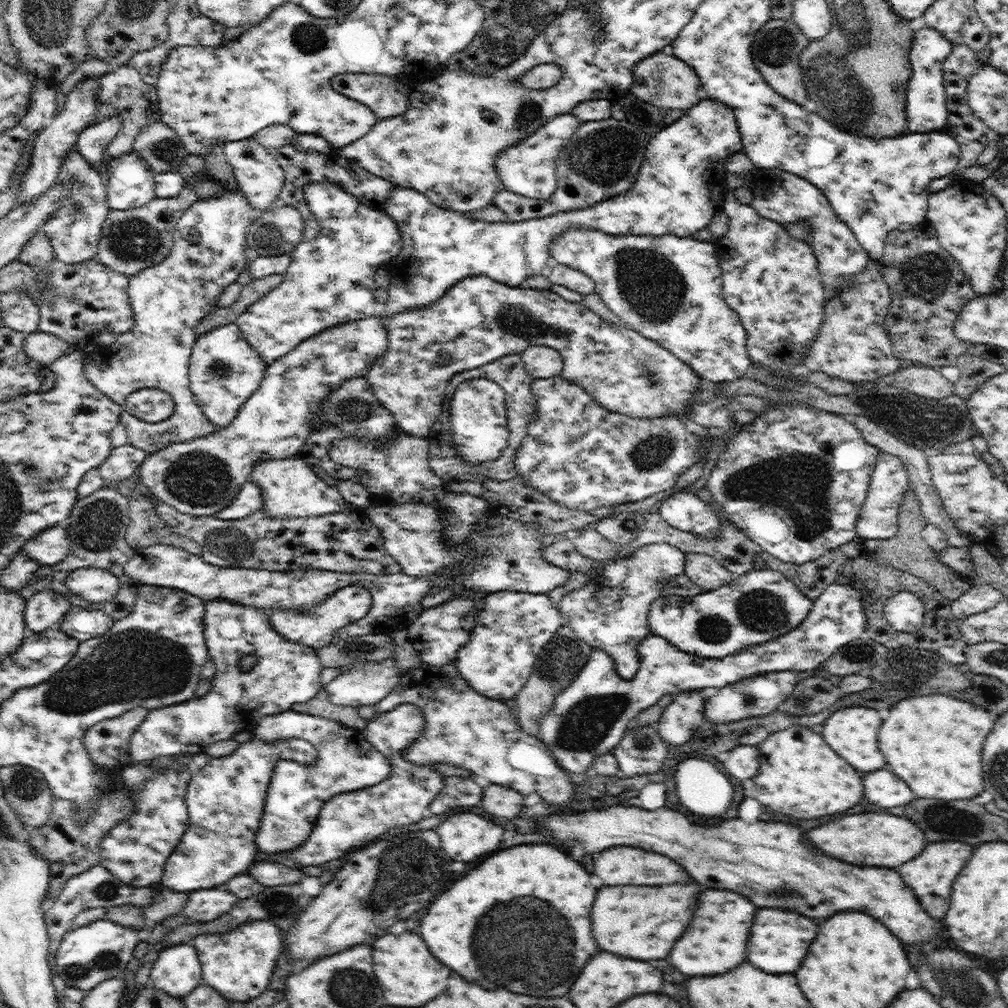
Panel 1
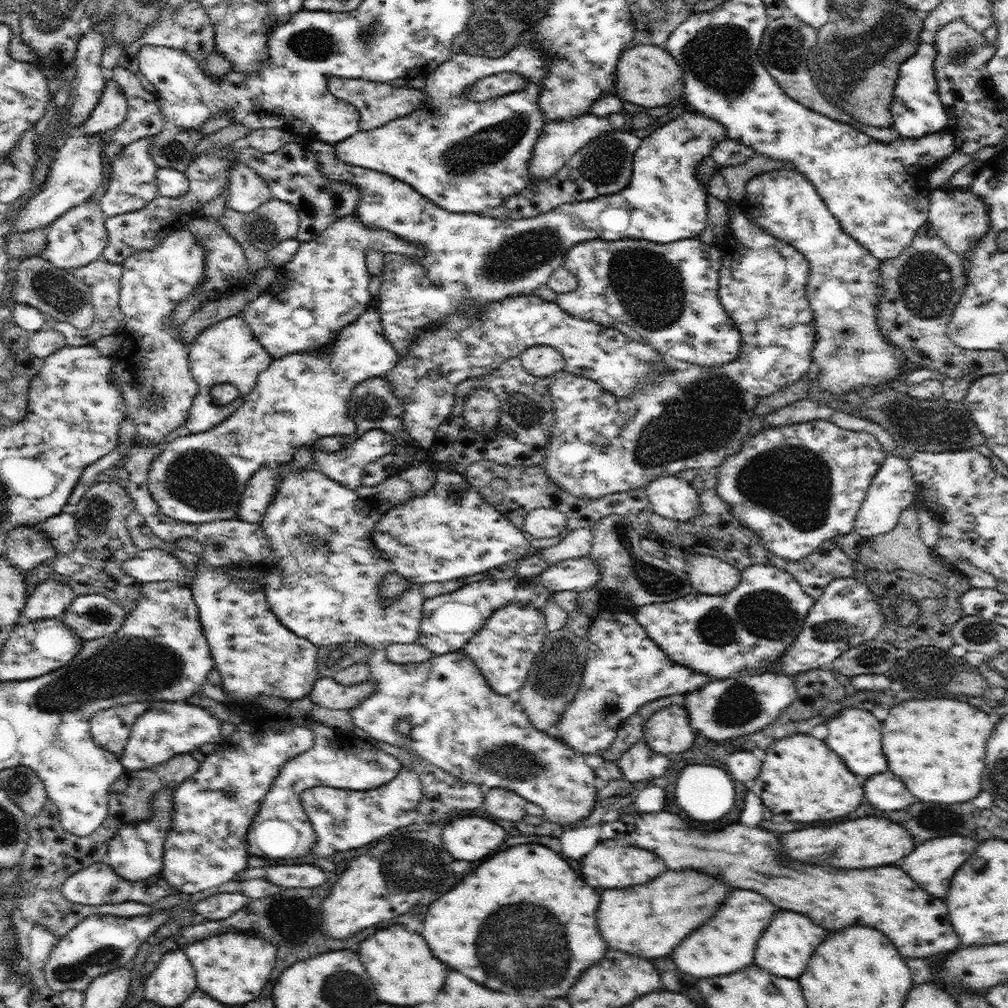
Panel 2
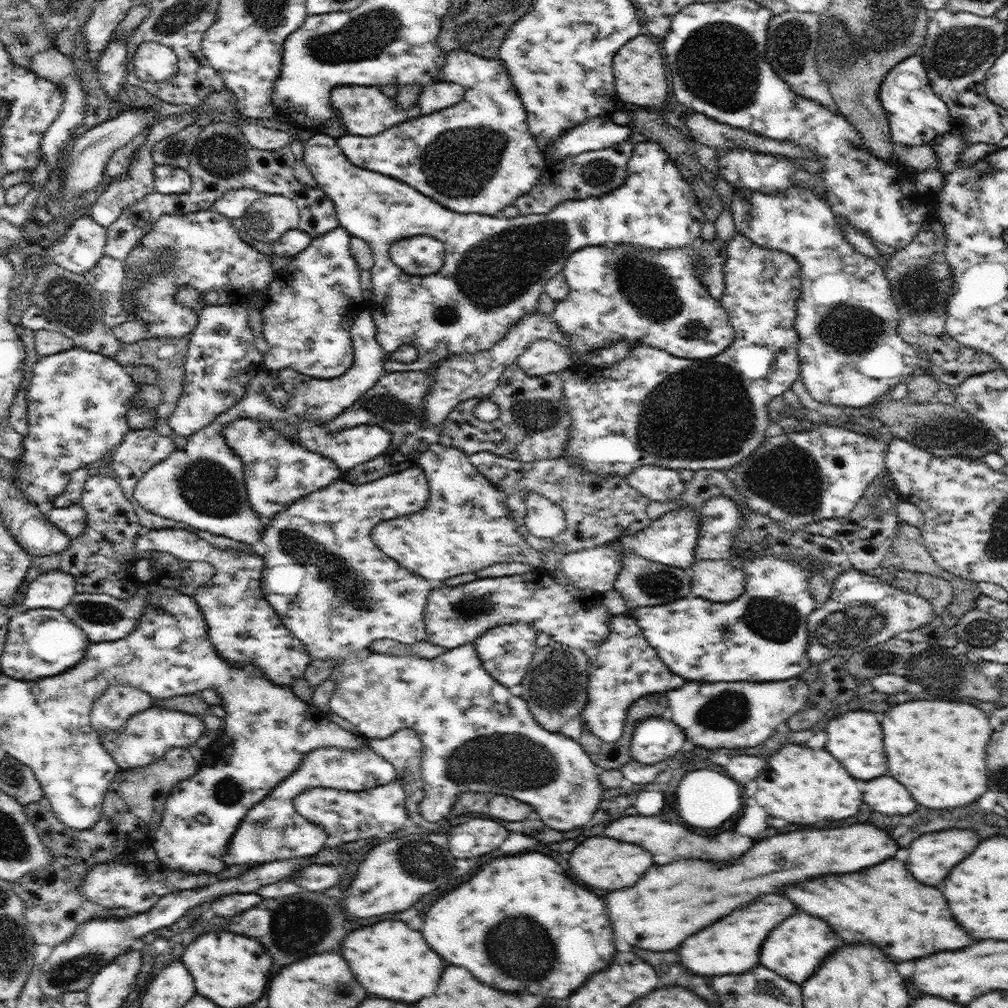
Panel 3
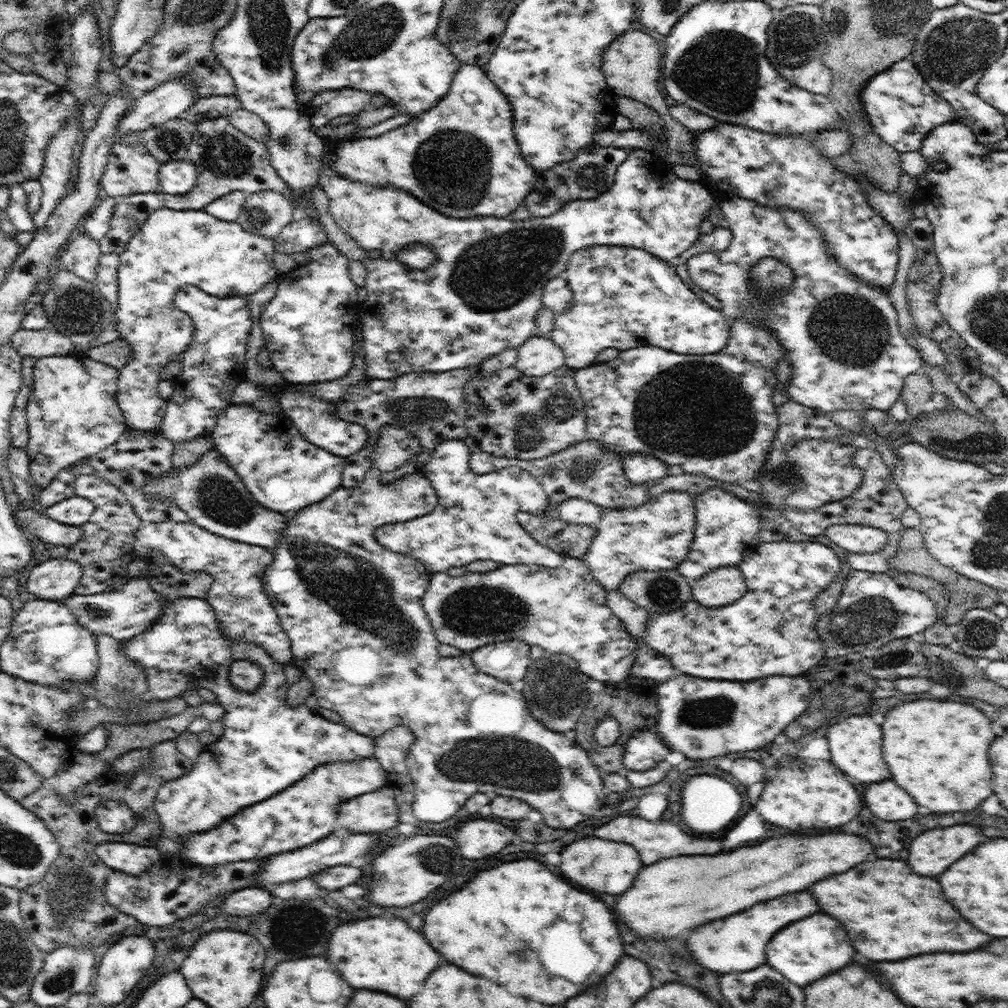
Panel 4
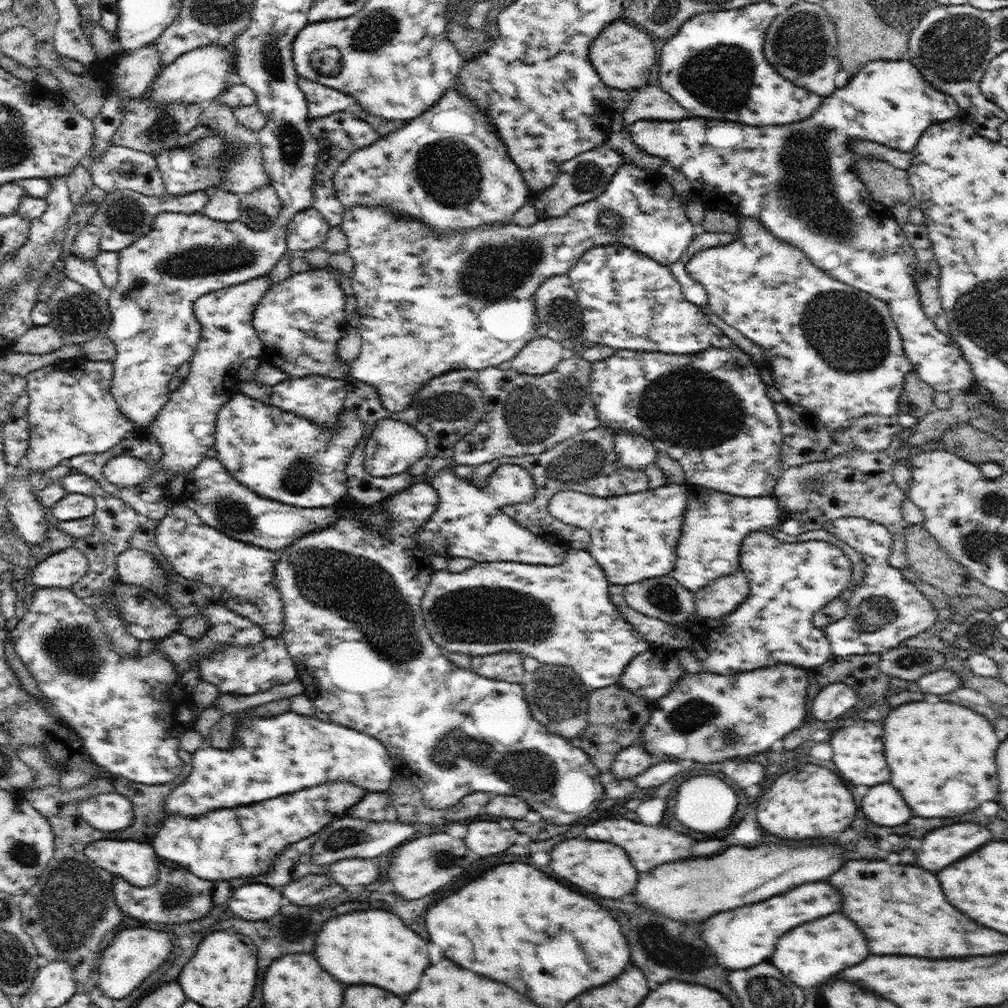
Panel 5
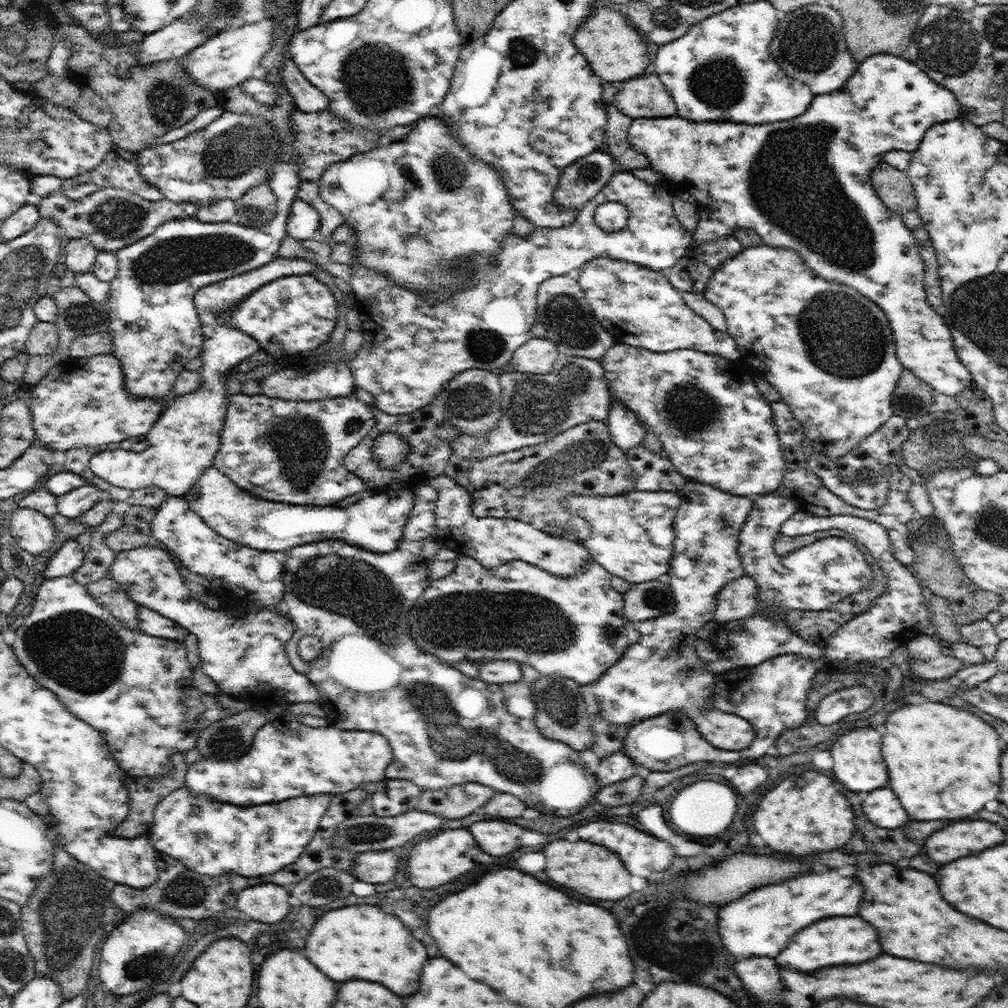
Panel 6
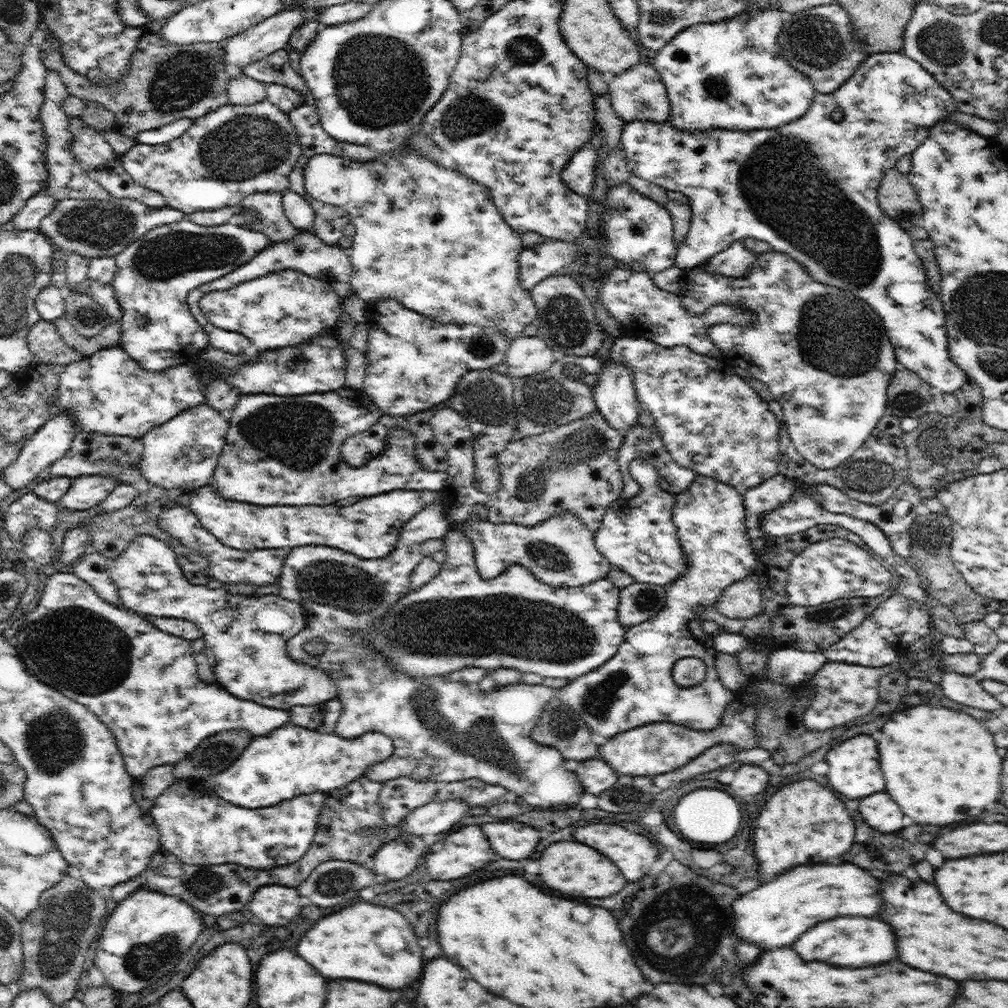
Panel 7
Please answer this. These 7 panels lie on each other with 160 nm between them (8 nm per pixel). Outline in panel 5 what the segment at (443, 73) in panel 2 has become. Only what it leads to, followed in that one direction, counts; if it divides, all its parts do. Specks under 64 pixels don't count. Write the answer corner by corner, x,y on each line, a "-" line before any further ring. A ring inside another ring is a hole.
452,85
435,105
409,120
400,129
375,143
355,150
332,177
337,199
345,209
354,205
388,207
389,211
424,223
437,235
453,235
484,225
512,222
516,211
531,199
517,164
509,157
504,141
492,128
484,111

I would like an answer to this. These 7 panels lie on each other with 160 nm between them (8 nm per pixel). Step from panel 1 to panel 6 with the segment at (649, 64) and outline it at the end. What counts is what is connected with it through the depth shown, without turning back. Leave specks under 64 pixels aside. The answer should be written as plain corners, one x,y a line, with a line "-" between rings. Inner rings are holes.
602,3
595,4
591,16
576,29
573,43
602,80
617,85
645,74
644,68
650,64
646,38
636,30
626,16

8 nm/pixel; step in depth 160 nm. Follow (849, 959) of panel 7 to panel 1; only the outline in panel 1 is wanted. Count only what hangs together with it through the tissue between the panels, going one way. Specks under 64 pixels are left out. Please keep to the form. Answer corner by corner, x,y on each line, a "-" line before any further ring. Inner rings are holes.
760,908
756,910
756,920
752,924
746,956
756,968
764,972
772,972
772,974
796,972
808,952
808,946
816,938
816,930
818,930
816,922
810,920
808,916
778,908

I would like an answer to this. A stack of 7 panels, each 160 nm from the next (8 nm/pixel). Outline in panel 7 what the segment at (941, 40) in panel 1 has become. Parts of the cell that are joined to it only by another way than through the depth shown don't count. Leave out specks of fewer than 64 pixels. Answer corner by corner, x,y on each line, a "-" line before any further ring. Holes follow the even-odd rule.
883,52
868,54
855,73
830,95
815,91
814,102
808,112
790,124
780,126
780,128
752,130
752,132
715,128
690,132
678,130
667,121
657,123
636,119
624,125
621,144
625,152
628,170
631,173
637,174
648,182
660,185
667,191
681,192
689,198
692,210
690,228
684,240
677,245
675,266
684,270
705,264
708,259
727,249
733,242
743,241
748,237
764,241
774,250
781,253
786,252
796,262
799,262
814,280
820,281
822,284
838,286
838,288
853,292
856,297
866,300
872,310
882,319
890,343
896,348
895,356
899,367
914,372
918,377
922,377
928,384
942,392
954,393
967,381
968,377
966,372
961,370
949,355
948,334
940,298
927,284
928,277
922,259
917,254
914,241
910,239
908,231
904,230
880,208
877,194
884,173
894,168
896,161
901,156
911,155
928,138
930,128
938,121
945,120
955,110
957,110
956,102
950,96
950,92
942,87
927,70
924,70
921,64
908,58
902,52

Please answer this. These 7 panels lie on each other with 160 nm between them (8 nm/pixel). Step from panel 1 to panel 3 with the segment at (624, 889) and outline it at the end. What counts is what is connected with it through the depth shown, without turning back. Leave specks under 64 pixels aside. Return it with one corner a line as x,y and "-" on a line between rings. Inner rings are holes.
854,824
850,828
832,828
832,830
798,830
788,834
778,834
768,840
762,840
750,848
740,860
734,862
706,862
706,860
678,860
672,864
658,866
654,864
634,888
616,890
606,896
606,908
612,922
612,930
616,938
622,938
630,946
654,950
654,952
666,952
672,948
678,948
688,936
698,932
700,928
710,926
718,918
730,914
740,904
750,904
762,894
768,892
780,892
784,886
802,882
814,876
822,874
848,874
856,872
860,868
880,864
886,858
894,856
898,852
896,840
882,828
876,828
872,824

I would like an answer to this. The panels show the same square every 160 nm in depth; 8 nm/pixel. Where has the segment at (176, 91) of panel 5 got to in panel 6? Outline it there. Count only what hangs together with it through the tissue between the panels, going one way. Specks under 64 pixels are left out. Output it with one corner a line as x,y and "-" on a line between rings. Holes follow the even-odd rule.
264,18
262,21
243,24
240,28
220,31
205,43
193,48
181,63
187,74
210,92
224,92
233,86
241,85
252,76
254,68
260,65
262,57
271,49
273,24
272,20

